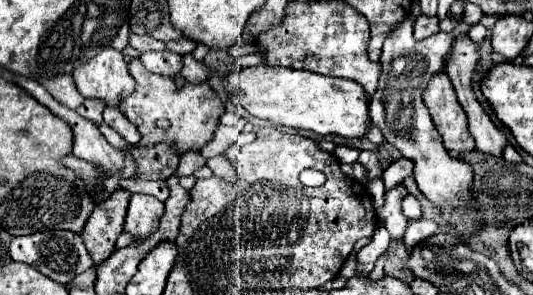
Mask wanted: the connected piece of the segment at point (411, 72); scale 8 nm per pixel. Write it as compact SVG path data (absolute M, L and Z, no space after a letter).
M407 16L393 28L383 44L383 54L379 60L383 72L379 76L379 88L369 102L369 118L375 126L379 126L389 144L393 144L405 158L415 162L413 176L417 186L427 196L427 200L441 206L445 222L463 236L475 234L483 228L483 218L477 216L477 212L471 208L473 198L467 192L473 182L473 170L465 162L449 156L421 98L431 76L443 69L445 56L451 52L451 40L458 34L466 33L472 24L459 23L451 32L440 29L439 34L433 34L425 40L413 38L413 24L415 18Z

